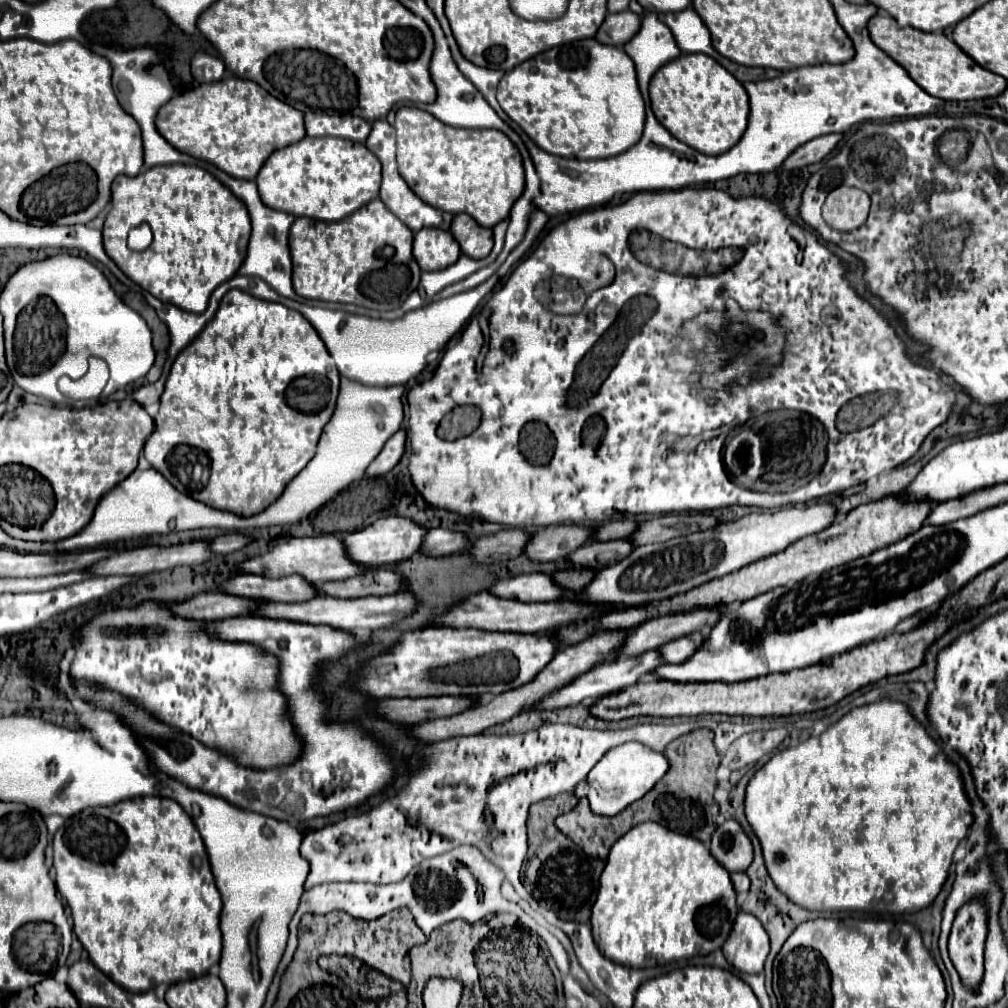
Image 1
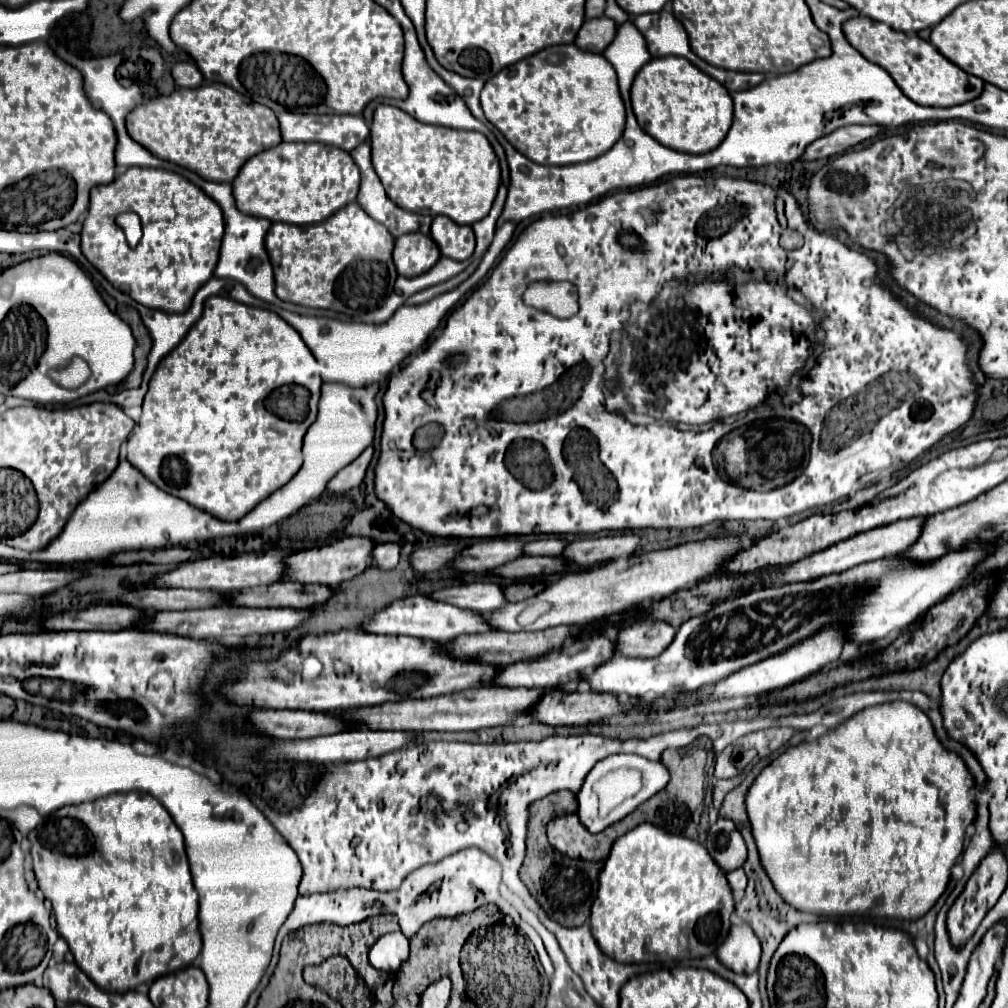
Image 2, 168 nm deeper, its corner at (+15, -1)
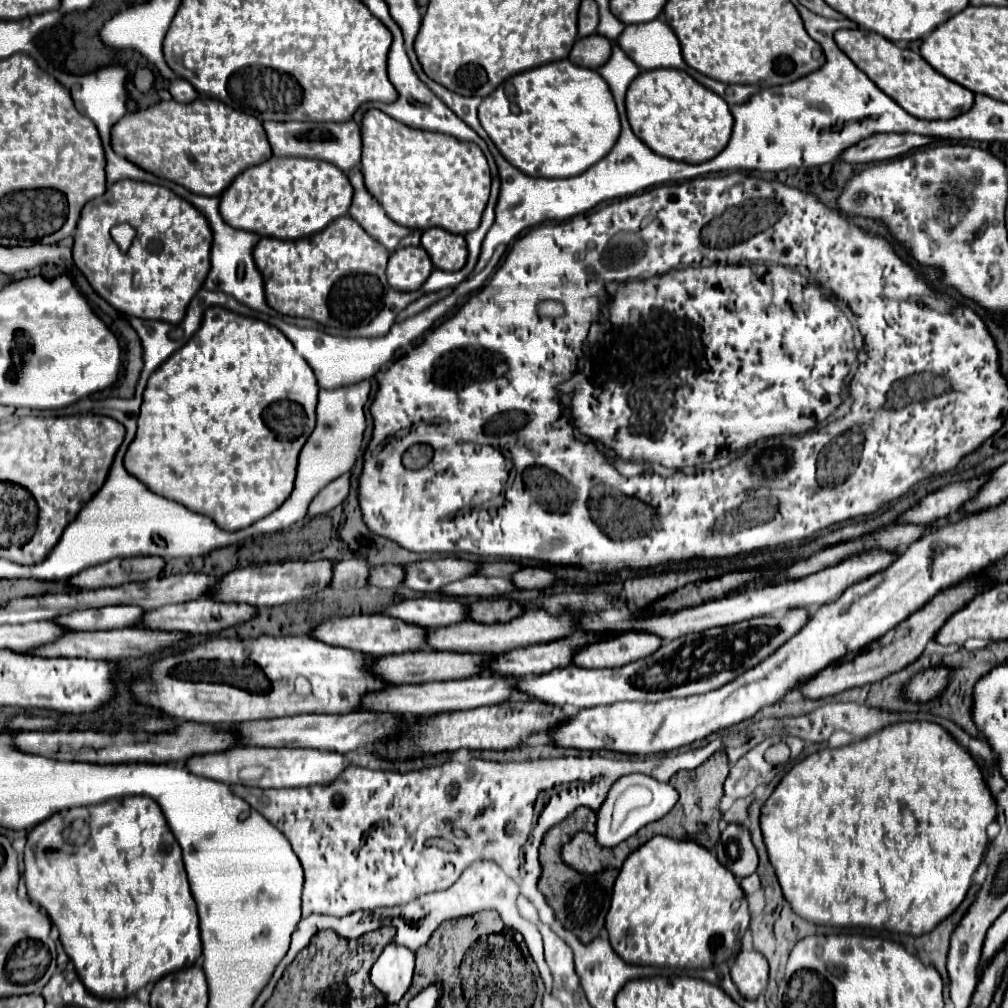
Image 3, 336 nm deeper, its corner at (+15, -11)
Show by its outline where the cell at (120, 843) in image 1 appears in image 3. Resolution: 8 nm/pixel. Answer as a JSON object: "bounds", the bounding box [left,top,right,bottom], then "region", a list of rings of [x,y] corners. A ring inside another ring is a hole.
{"bounds":[24,796,202,1000],"region":[[[126,796],[126,798],[116,798],[116,800],[108,800],[108,802],[94,804],[94,806],[68,808],[64,812],[56,812],[52,818],[34,826],[28,832],[28,842],[24,848],[24,882],[28,888],[28,896],[34,902],[38,902],[48,912],[52,922],[58,926],[62,948],[68,954],[68,958],[72,960],[76,972],[80,974],[80,980],[84,982],[84,986],[88,986],[88,990],[92,990],[92,994],[96,994],[100,998],[114,998],[116,1000],[116,998],[126,998],[128,994],[134,996],[148,982],[156,982],[170,972],[192,966],[202,954],[198,912],[196,912],[196,902],[190,894],[186,870],[182,864],[180,844],[176,842],[160,806],[148,796]]]}

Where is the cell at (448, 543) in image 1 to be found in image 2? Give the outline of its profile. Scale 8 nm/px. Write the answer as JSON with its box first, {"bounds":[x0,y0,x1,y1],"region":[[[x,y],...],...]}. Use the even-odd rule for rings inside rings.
{"bounds":[374,542,402,570],"region":[[[396,542],[378,544],[376,546],[376,552],[374,552],[374,558],[376,558],[376,564],[374,566],[382,568],[382,570],[396,568],[396,564],[400,560],[400,552],[402,552],[402,546],[396,544]]]}

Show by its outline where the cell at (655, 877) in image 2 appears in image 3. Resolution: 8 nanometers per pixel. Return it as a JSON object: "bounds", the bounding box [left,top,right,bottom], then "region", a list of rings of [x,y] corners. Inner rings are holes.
{"bounds":[606,836,748,968],"region":[[[656,836],[626,858],[612,894],[612,912],[606,916],[606,930],[612,948],[630,964],[658,968],[708,968],[726,962],[738,942],[748,902],[740,882],[726,870],[714,854],[692,840],[672,840]]]}

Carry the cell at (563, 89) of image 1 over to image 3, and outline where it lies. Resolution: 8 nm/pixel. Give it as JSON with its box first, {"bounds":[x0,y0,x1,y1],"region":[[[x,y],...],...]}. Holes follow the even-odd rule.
{"bounds":[478,60,620,178],"region":[[[570,60],[550,62],[504,80],[478,108],[478,118],[500,154],[520,172],[542,178],[570,178],[586,172],[604,158],[618,140],[620,120],[608,84],[596,70],[574,66]]]}

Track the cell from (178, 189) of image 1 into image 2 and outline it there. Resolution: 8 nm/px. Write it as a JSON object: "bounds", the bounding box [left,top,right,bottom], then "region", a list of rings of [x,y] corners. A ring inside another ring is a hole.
{"bounds":[82,168,224,312],"region":[[[128,168],[114,182],[92,188],[88,218],[84,220],[82,228],[82,252],[114,288],[122,290],[138,304],[160,308],[164,312],[186,312],[188,304],[192,304],[192,296],[214,274],[220,256],[222,236],[224,236],[222,210],[210,196],[206,196],[204,190],[200,190],[184,176],[170,170]],[[124,212],[136,212],[142,222],[144,236],[135,248],[130,248],[124,242],[122,228],[116,224],[116,218]]]}

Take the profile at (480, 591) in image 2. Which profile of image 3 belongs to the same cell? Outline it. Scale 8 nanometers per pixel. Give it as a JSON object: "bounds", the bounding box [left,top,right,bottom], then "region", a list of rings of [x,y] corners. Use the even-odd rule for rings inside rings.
{"bounds":[380,598,466,628],"region":[[[412,598],[412,600],[400,600],[398,604],[392,604],[380,614],[398,618],[406,624],[416,624],[422,628],[440,628],[450,626],[456,622],[466,620],[466,606],[456,600],[440,600],[440,598]]]}

